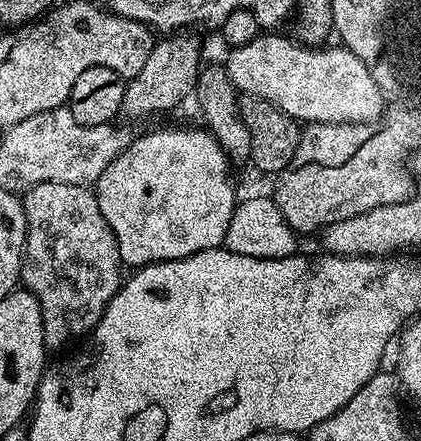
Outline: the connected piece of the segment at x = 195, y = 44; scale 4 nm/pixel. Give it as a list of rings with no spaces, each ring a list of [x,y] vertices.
[[[179,31],[156,40],[153,51],[149,51],[149,60],[141,67],[141,71],[137,71],[135,77],[126,82],[121,110],[124,118],[167,113],[194,94],[195,85],[199,81],[199,60],[203,57],[203,49],[193,34],[191,31]]]

